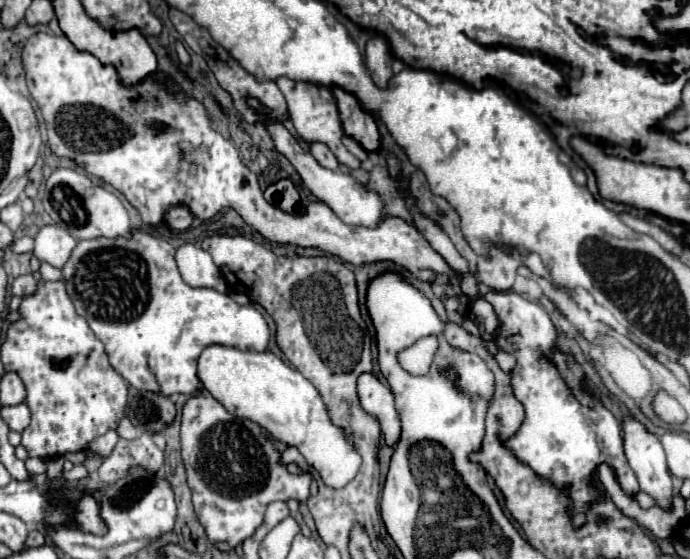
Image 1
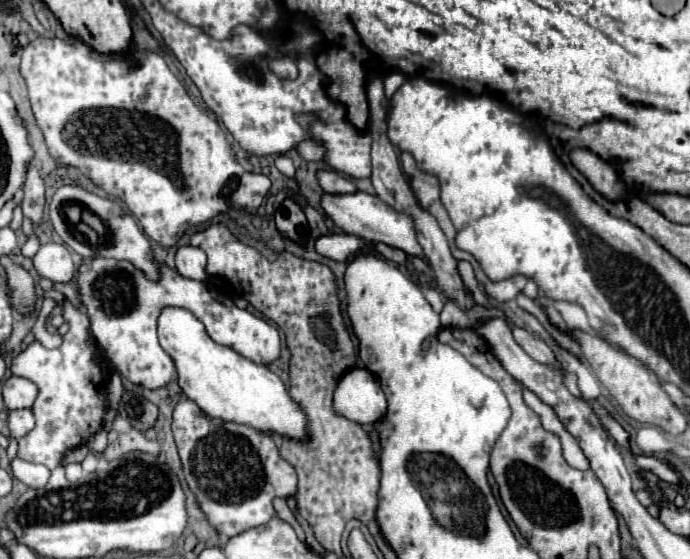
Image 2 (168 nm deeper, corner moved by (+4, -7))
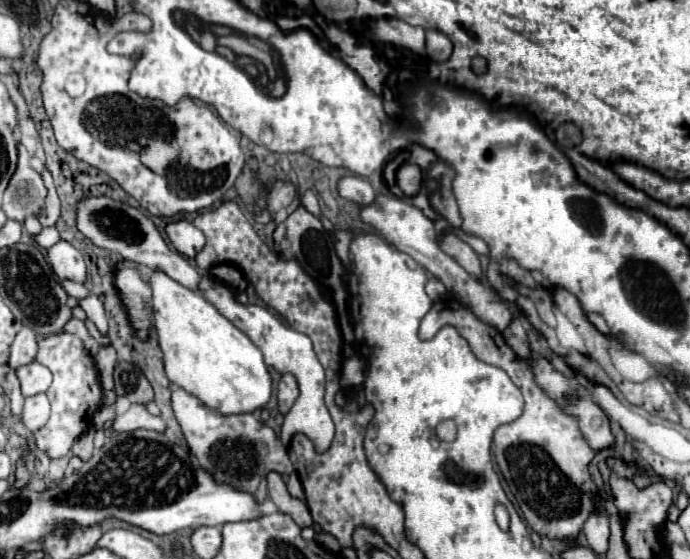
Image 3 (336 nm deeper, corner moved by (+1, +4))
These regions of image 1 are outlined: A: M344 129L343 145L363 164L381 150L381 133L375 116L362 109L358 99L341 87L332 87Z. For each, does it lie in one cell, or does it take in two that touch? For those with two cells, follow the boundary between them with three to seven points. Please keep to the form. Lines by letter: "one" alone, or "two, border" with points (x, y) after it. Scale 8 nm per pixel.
A: two, border (345, 136), (353, 138), (371, 155)

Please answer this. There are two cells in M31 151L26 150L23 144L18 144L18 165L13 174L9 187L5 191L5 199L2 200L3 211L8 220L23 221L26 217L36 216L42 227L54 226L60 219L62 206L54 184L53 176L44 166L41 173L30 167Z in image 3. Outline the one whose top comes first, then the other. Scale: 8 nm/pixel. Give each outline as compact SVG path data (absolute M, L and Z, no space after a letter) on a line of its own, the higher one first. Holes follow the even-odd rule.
M18 144L18 165L2 200L3 211L8 220L23 221L36 216L44 207L47 187L39 172L30 167L31 151Z
M44 166L40 175L43 179L44 186L47 187L47 195L45 196L43 210L36 215L36 218L42 227L54 226L60 219L62 206L58 193L56 193L53 176L49 172L49 169L47 169L47 166Z

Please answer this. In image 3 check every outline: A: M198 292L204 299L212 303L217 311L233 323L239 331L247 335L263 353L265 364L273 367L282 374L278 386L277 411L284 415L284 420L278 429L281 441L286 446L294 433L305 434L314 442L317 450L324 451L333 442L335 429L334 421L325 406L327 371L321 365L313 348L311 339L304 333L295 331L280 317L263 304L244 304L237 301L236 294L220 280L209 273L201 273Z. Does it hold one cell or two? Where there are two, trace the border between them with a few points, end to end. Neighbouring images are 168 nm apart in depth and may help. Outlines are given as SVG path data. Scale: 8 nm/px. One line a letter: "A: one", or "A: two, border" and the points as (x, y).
A: two, border (282, 374), (287, 371), (290, 372), (296, 378), (299, 390), (294, 403), (284, 416)

